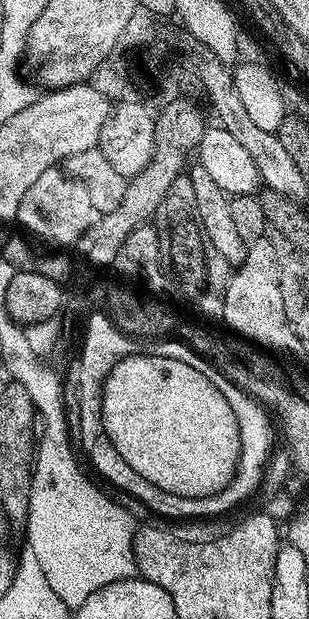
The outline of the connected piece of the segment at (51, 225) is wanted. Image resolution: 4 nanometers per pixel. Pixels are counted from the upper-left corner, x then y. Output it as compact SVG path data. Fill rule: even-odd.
M63 168L42 172L42 176L30 184L26 196L22 196L22 204L16 213L16 222L25 230L23 233L29 239L37 238L48 246L75 247L93 221L94 211L90 204L90 192L86 192L86 184L73 178Z

